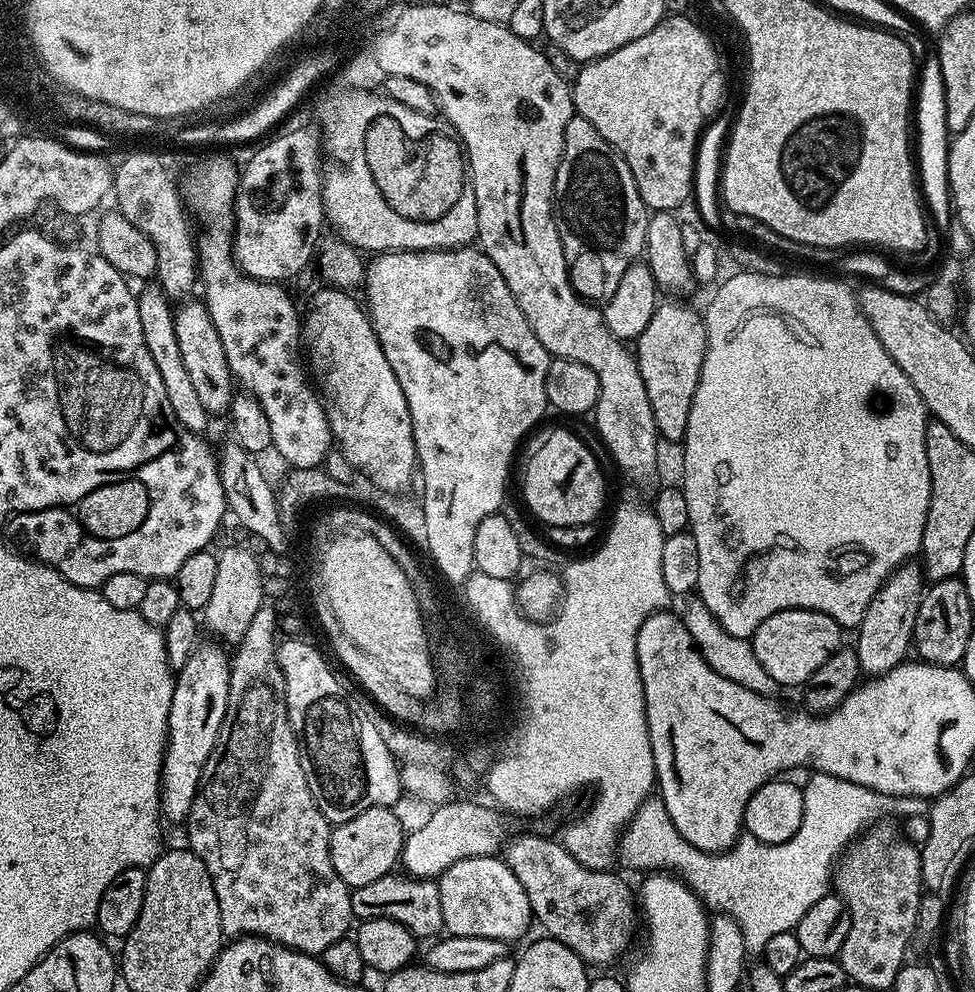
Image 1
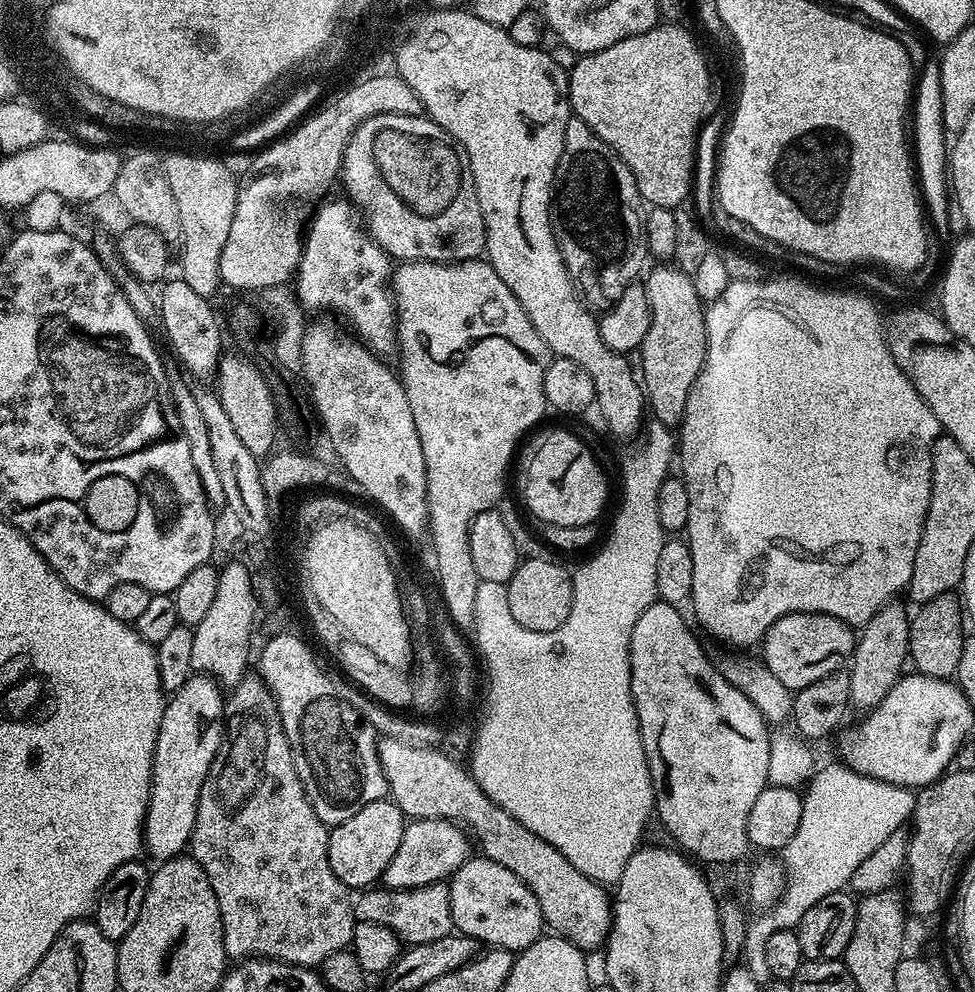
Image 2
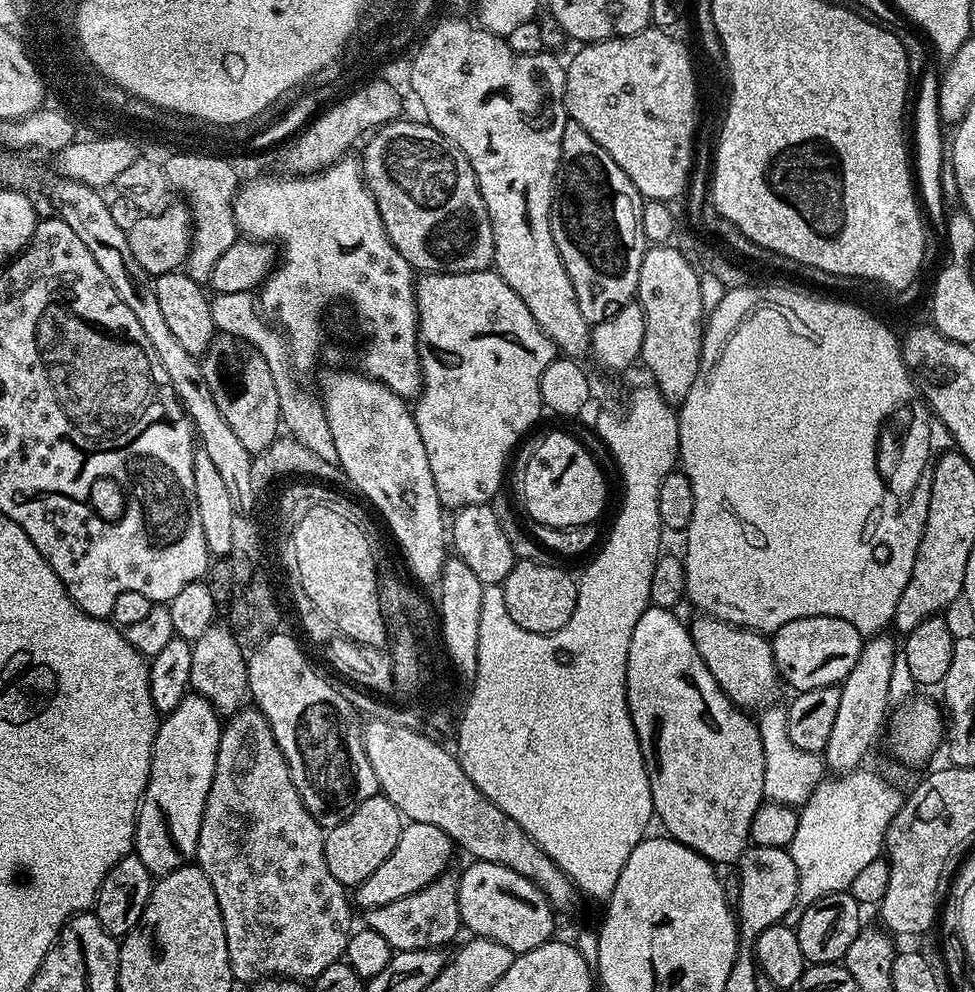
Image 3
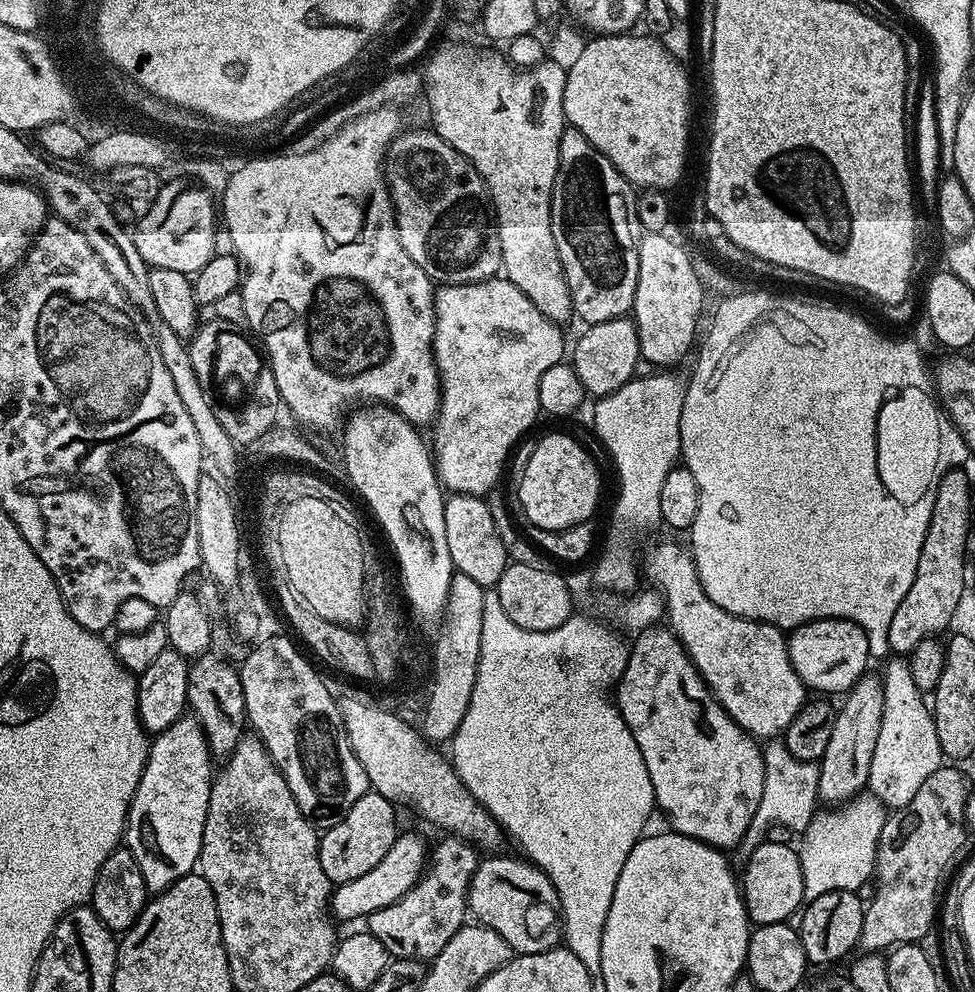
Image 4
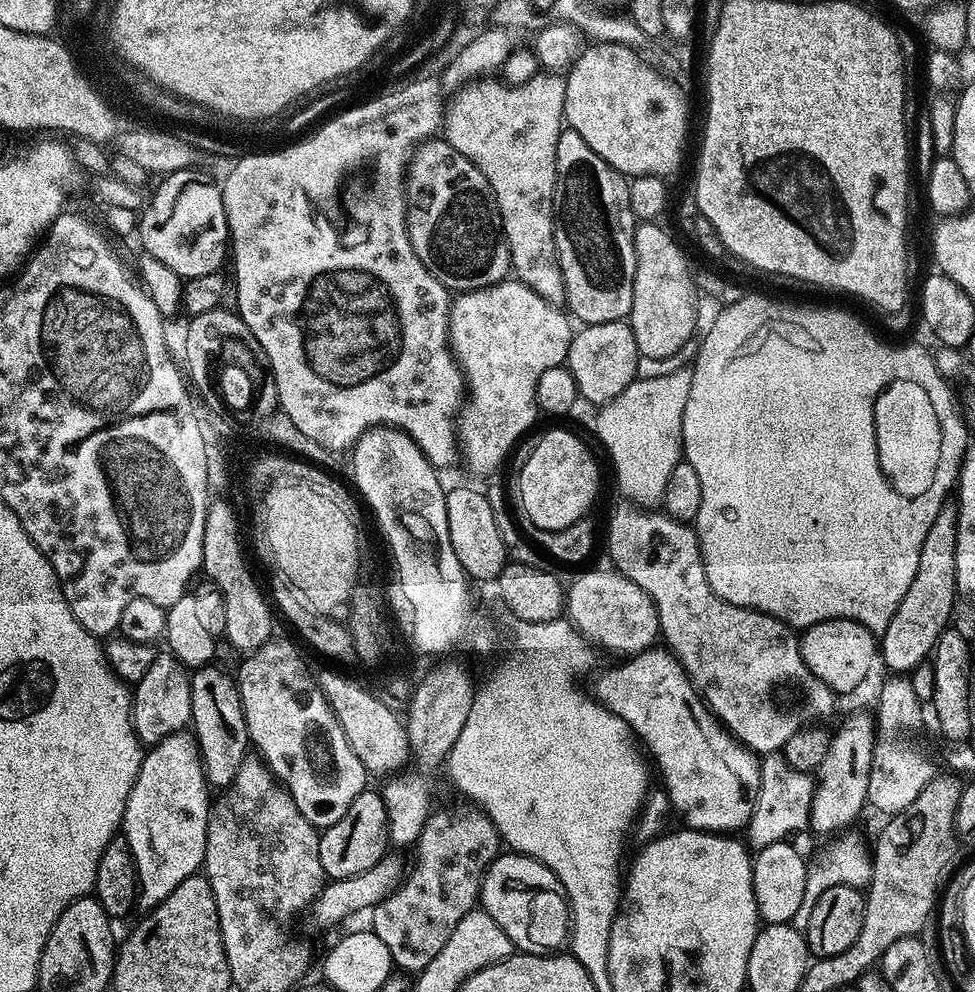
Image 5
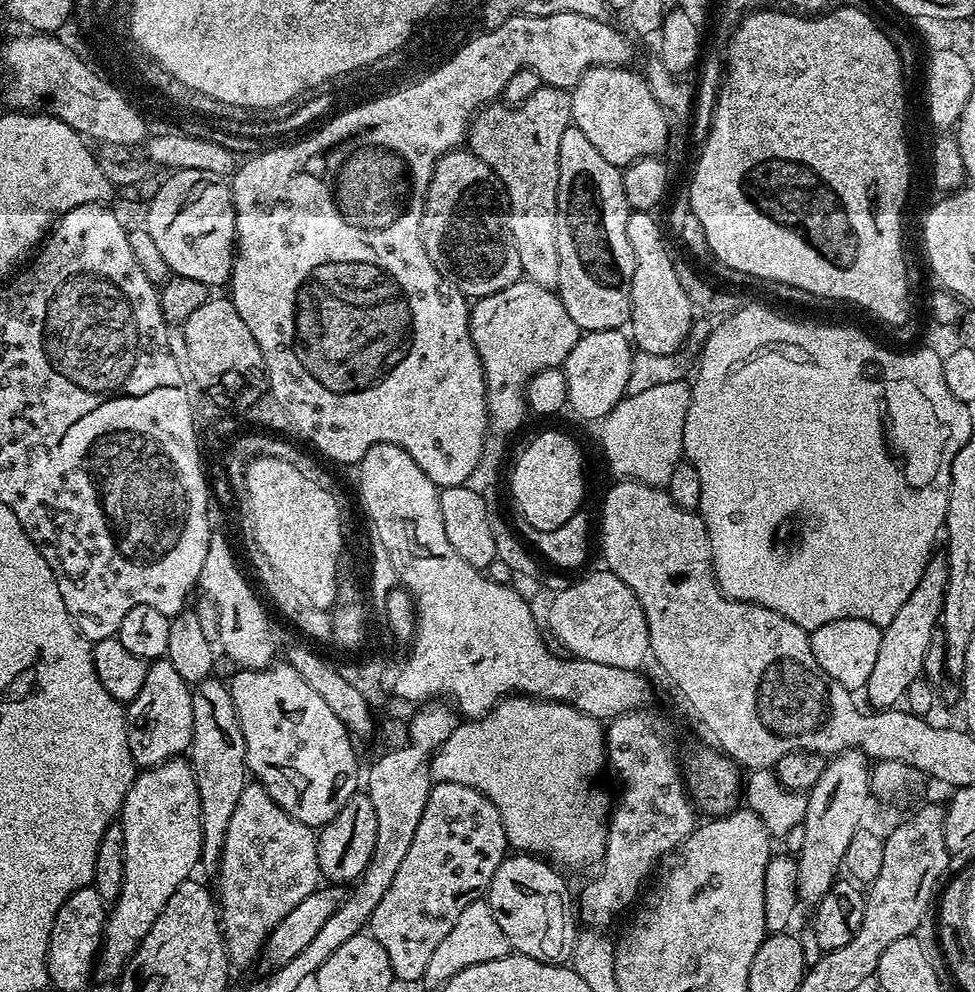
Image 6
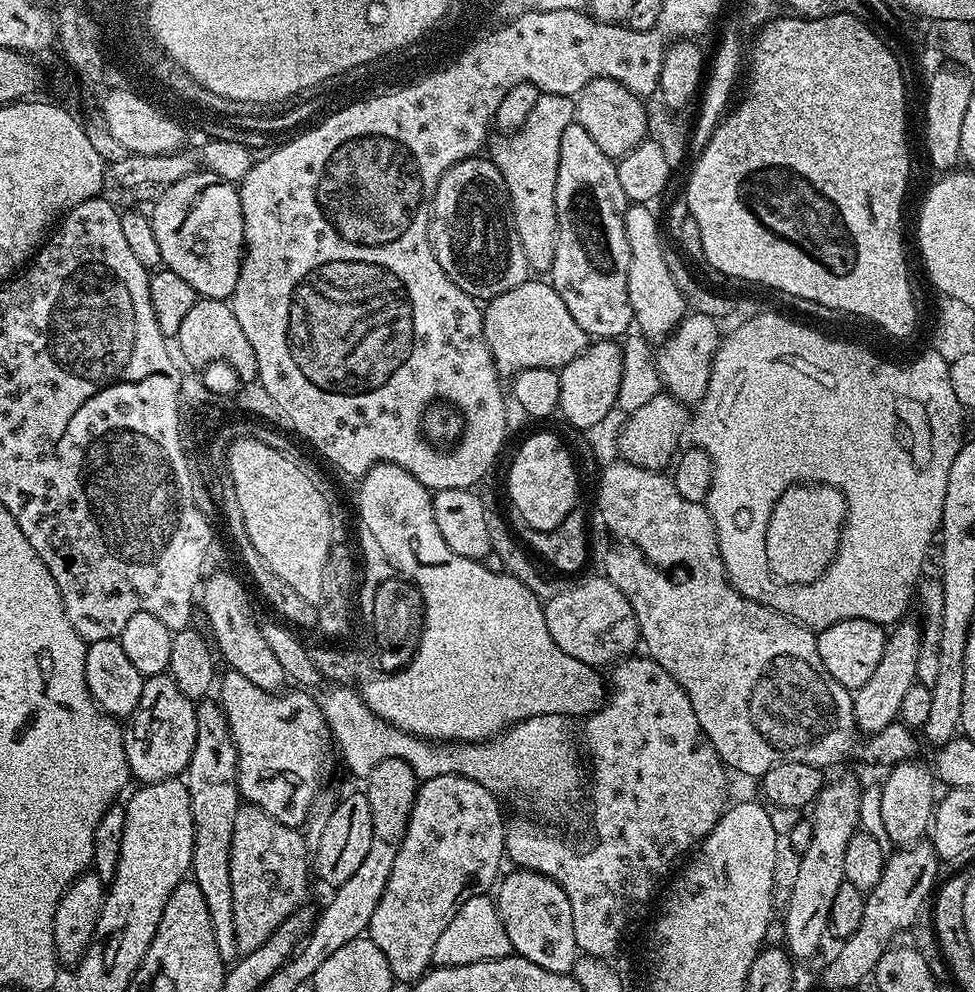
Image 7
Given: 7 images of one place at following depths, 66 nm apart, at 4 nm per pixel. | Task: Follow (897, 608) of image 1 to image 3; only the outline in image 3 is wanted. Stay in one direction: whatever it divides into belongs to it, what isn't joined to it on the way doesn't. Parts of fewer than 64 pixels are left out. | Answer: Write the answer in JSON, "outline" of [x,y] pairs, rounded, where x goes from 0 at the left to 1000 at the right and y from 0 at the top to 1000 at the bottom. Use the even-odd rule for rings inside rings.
{"outline":[[[911,639],[887,644],[884,659],[880,659],[880,667],[876,667],[876,675],[872,675],[865,690],[861,691],[859,724],[855,724],[851,748],[843,759],[846,771],[854,779],[879,777],[885,771],[882,769],[886,761],[893,756],[903,733],[908,733],[913,722],[913,679],[916,678],[920,656],[920,646],[918,649]]]}

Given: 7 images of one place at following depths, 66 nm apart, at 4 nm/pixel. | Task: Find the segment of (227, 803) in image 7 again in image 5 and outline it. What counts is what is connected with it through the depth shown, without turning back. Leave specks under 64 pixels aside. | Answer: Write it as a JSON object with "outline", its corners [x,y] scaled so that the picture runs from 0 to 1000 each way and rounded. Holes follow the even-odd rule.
{"outline":[[[210,671],[196,678],[197,695],[195,712],[197,713],[196,737],[205,753],[205,767],[209,773],[209,785],[218,795],[229,796],[240,788],[244,772],[255,761],[256,747],[254,733],[248,716],[245,693],[237,680],[233,681],[223,671]]]}

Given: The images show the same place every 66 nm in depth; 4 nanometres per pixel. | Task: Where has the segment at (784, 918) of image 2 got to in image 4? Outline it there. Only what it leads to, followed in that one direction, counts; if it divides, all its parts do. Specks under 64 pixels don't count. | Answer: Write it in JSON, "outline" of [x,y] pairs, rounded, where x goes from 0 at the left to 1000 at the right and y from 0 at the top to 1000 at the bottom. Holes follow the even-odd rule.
{"outline":[[[893,800],[876,802],[865,813],[853,813],[848,817],[838,818],[823,840],[825,848],[818,851],[826,908],[852,899],[881,900],[882,895],[895,884],[898,878],[898,854],[908,826],[909,814],[907,809]]]}

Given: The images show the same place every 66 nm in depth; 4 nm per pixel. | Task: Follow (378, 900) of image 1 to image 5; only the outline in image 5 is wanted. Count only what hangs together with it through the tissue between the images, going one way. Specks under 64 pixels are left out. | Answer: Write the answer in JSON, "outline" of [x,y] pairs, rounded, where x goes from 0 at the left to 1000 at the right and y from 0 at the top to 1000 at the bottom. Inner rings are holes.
{"outline":[[[472,808],[465,819],[455,815],[452,819],[447,817],[440,822],[437,833],[433,833],[433,841],[426,849],[425,858],[427,868],[421,871],[414,886],[379,919],[379,938],[388,942],[396,958],[400,958],[403,973],[418,982],[430,982],[437,974],[441,974],[441,970],[445,970],[445,962],[449,962],[449,958],[457,954],[457,946],[466,942],[466,933],[470,933],[479,919],[489,914],[496,878],[514,862],[515,848],[512,837],[497,819],[483,809]]]}

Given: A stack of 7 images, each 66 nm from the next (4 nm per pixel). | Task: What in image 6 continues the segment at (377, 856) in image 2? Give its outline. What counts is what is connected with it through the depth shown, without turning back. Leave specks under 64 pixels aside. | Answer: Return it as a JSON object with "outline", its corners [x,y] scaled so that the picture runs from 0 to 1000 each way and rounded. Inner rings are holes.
{"outline":[[[375,800],[360,802],[344,825],[327,836],[324,852],[329,884],[345,893],[368,887],[384,861],[384,845],[388,845],[388,821],[384,821],[379,804]]]}

